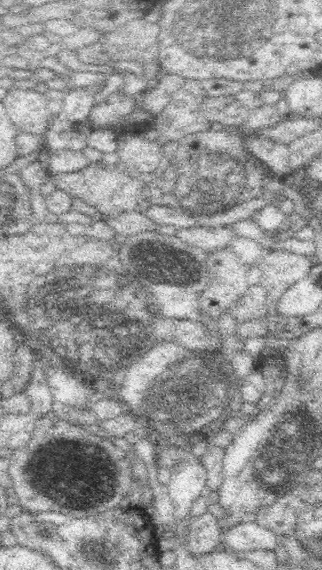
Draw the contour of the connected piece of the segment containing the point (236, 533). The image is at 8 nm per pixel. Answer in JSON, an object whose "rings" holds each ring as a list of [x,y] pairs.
{"rings":[[[238,525],[224,533],[224,541],[228,547],[236,551],[256,551],[256,549],[272,549],[276,545],[276,535],[270,529],[252,525]]]}

